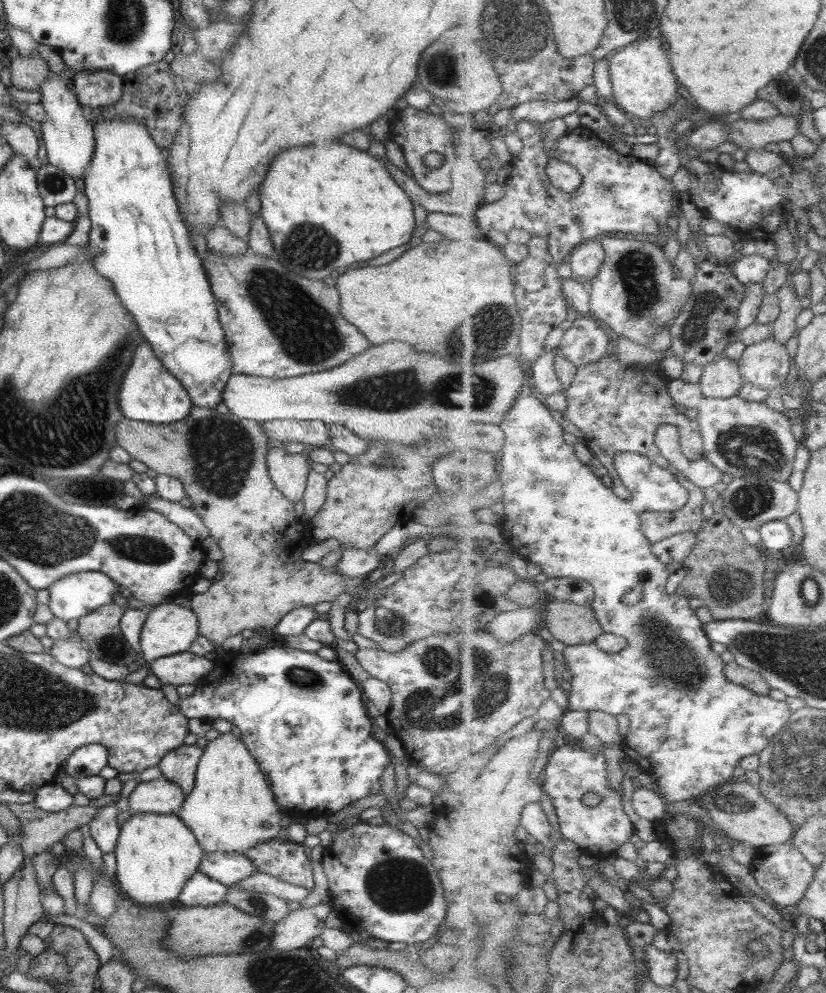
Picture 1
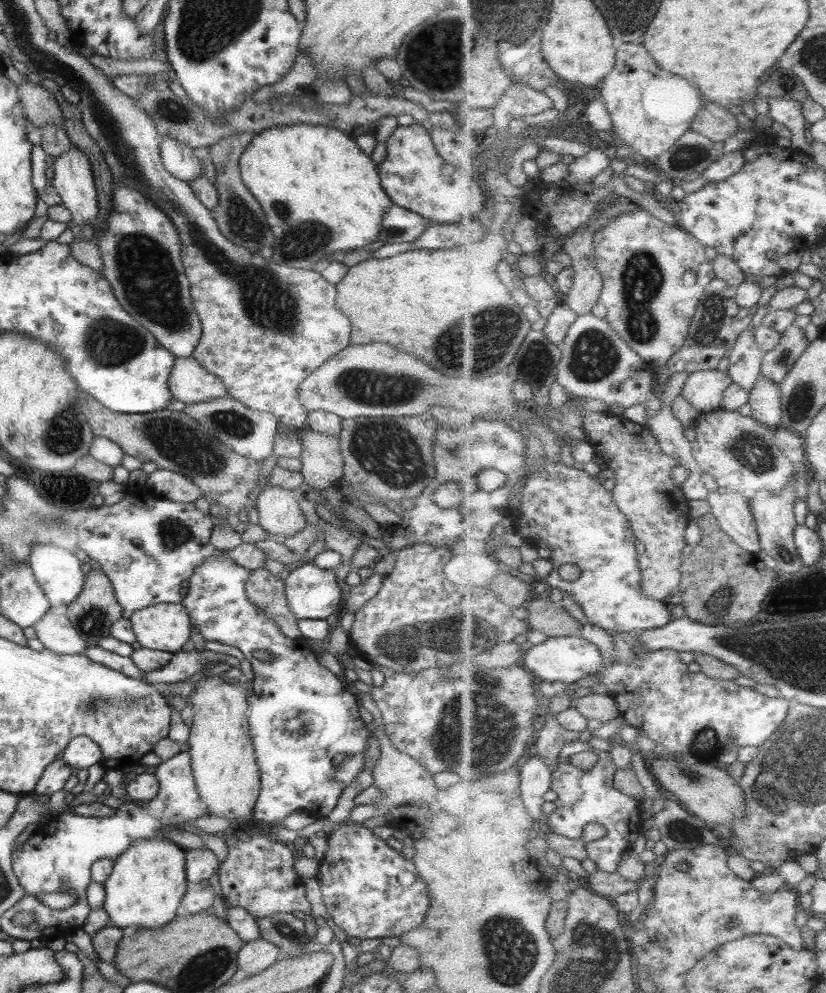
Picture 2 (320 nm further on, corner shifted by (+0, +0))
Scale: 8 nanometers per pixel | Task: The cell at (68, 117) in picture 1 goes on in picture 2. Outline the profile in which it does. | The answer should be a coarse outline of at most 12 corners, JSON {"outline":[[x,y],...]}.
{"outline":[[73,145],[52,162],[51,186],[71,224],[98,214],[93,173]]}

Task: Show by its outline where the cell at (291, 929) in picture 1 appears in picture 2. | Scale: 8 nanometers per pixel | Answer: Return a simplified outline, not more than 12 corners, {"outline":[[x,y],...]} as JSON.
{"outline":[[262,938],[241,945],[236,969],[248,977],[278,958],[278,948]]}

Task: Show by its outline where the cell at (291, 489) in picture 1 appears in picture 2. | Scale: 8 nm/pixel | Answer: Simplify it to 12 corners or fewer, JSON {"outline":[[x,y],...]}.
{"outline":[[264,487],[254,508],[258,525],[282,543],[306,525],[303,490]]}

